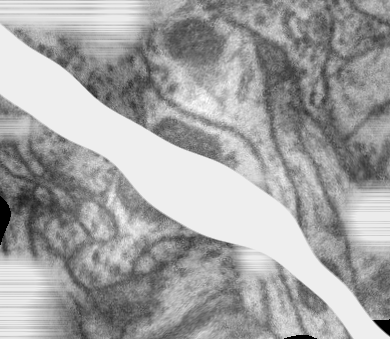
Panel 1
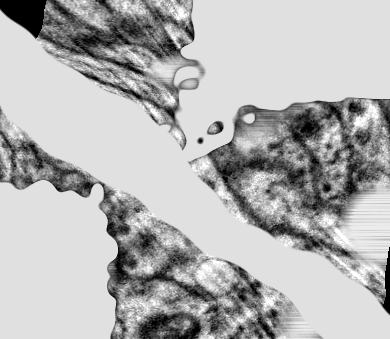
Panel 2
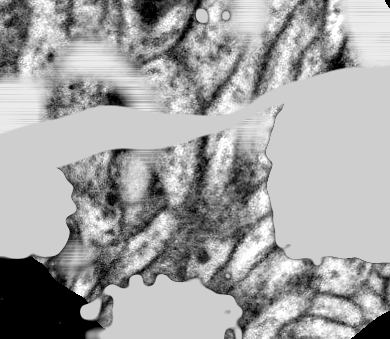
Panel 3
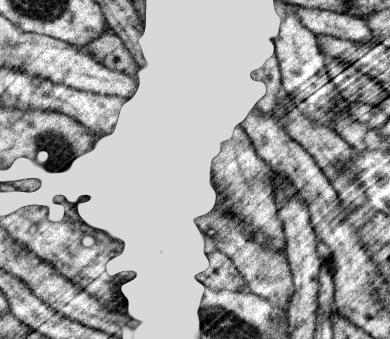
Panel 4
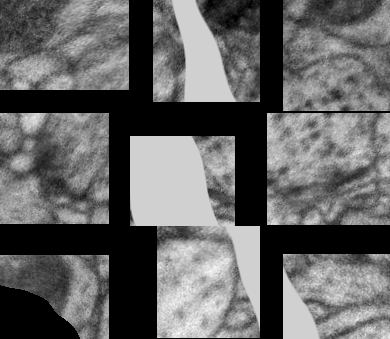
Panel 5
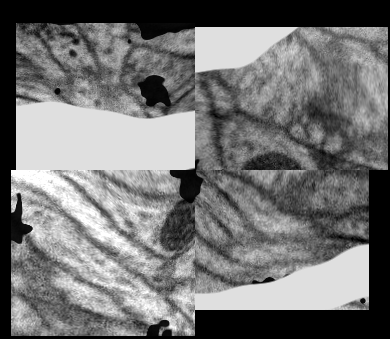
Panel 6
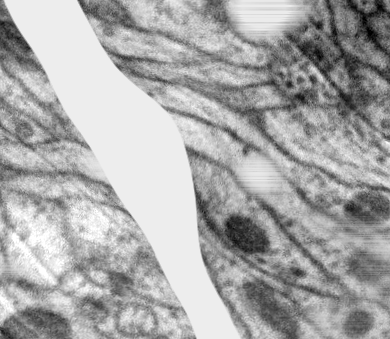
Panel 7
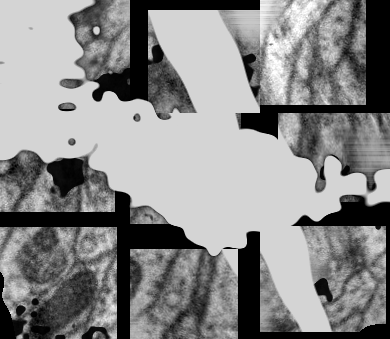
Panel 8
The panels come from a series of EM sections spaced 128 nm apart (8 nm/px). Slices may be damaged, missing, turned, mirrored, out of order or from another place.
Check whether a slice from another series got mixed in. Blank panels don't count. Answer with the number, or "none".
5

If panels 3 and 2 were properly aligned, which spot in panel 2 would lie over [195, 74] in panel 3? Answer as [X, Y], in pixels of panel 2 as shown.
[175, 245]

